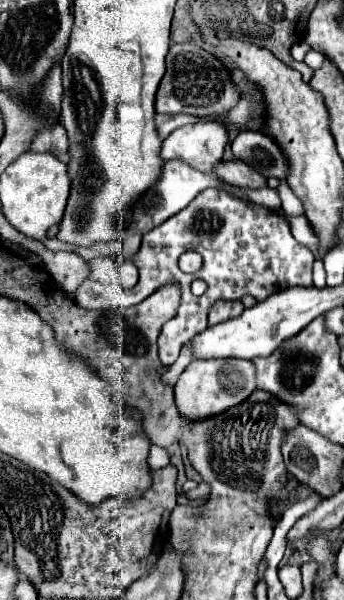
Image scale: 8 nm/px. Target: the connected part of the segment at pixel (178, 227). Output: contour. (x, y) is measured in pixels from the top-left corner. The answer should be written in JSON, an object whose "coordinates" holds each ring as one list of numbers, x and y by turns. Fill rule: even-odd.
{"coordinates":[[207,188,197,194,197,198,181,210,181,214,175,214,155,230,149,230,149,234,143,236,139,252,129,260,139,270,139,282,133,288,121,288,111,282,109,272,101,268,101,264,113,262,111,258,91,260,91,276,75,292,77,304,89,310,127,308,143,302,159,286,179,282,183,288,183,302,177,316,163,326,159,336,161,364,171,366,177,360,181,346,207,328,207,312,215,300,241,300,243,296,253,296,257,302,263,302,277,290,289,286,311,286,315,256,307,246,293,238,289,224,281,214,271,212,265,206,249,206,223,190],[187,250,203,256,203,266,195,274,185,274,177,268,179,256],[197,278,205,280,209,286,199,298,191,294,191,282]]}

